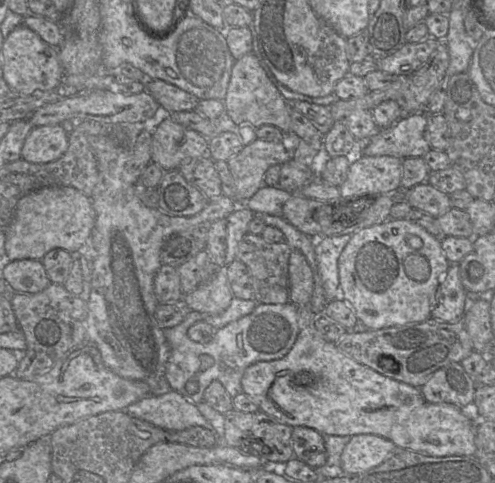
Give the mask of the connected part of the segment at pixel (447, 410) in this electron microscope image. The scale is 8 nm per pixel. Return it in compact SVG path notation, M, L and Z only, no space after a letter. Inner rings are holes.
M293 250L289 259L289 299L297 307L299 334L292 349L281 359L260 361L244 372L241 385L259 409L290 427L303 426L322 435L354 436L373 434L386 438L398 448L432 457L475 456L476 424L479 419L467 409L449 403L429 403L420 389L384 376L341 352L337 345L324 340L315 327L317 315L311 307L314 278L306 257Z

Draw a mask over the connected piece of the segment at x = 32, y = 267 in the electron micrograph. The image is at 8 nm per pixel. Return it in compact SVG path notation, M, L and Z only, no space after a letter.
M6 257L1 277L12 292L18 293L39 293L51 283L38 259L9 261Z

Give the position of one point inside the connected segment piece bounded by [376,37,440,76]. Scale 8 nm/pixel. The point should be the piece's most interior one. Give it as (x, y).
(408, 59)

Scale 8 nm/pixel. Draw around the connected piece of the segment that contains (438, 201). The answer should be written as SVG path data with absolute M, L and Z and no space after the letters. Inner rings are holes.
M428 182L403 191L402 198L412 208L422 210L435 218L444 215L452 208L449 195L438 190Z

